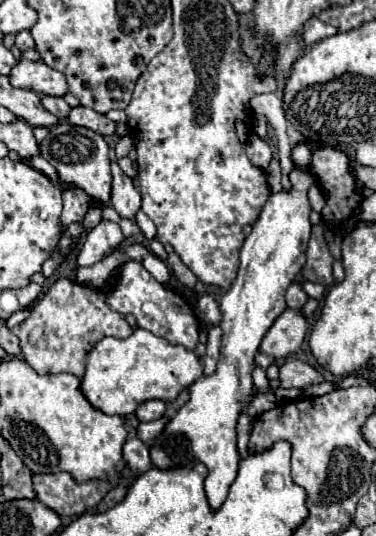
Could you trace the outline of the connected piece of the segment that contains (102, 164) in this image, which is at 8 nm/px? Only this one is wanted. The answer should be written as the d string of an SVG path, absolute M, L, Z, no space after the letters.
M60 121L58 125L50 127L50 135L40 143L40 153L50 165L54 165L58 169L60 179L64 183L84 189L90 197L102 201L104 205L110 201L110 189L112 189L110 159L108 159L106 141L100 133Z

